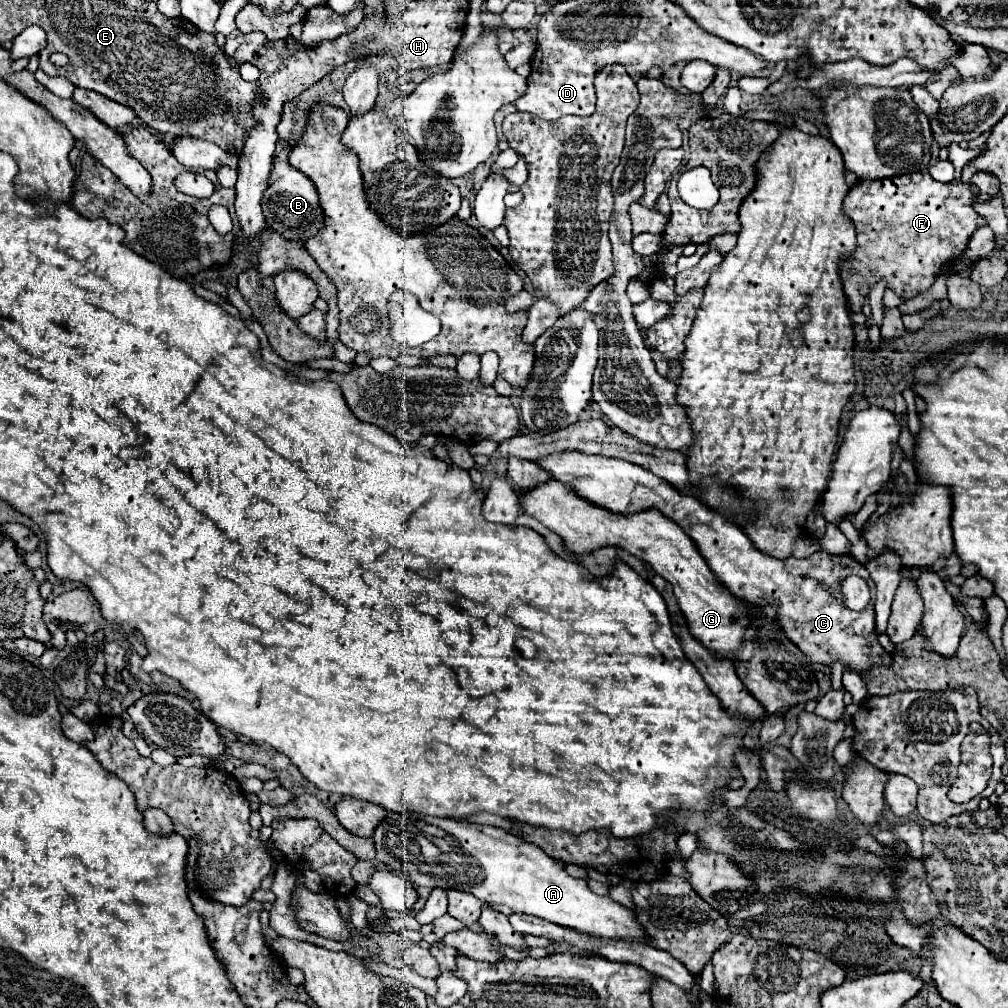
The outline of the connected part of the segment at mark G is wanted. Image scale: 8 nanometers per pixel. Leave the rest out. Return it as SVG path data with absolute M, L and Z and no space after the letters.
M549 479L535 489L521 491L519 501L527 515L535 517L545 527L563 537L567 547L575 553L593 551L603 545L615 545L637 555L673 585L679 609L683 611L693 637L697 637L717 657L733 659L741 649L743 633L747 629L745 611L737 607L737 603L733 603L733 595L719 585L715 573L709 569L689 535L685 535L685 531L661 511L645 509L633 515L619 515L579 497L573 487L559 483L557 479Z

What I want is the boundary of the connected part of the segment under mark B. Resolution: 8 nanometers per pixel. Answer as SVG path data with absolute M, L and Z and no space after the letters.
M283 151L273 161L273 171L269 175L269 187L263 193L261 207L263 207L267 225L287 241L299 241L305 245L325 225L325 215L319 205L317 189L313 187L307 175L303 175L301 171L297 171L295 167L287 163L287 153L283 155Z

